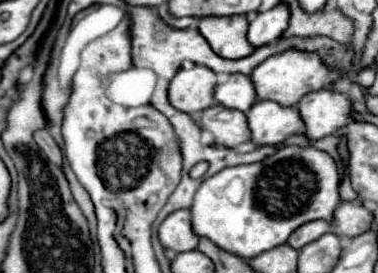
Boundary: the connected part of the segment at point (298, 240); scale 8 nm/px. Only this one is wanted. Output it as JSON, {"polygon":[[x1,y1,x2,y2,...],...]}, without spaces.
{"polygon":[[312,220,310,224,304,224,302,228,294,230,292,236,290,236,290,240,288,240,288,244,290,244,292,248,300,250,302,246,318,240,322,234,326,234,326,232,330,232,330,230,332,230,332,224,330,224,330,222,326,222,326,220]]}

